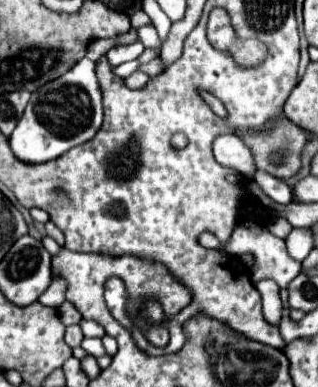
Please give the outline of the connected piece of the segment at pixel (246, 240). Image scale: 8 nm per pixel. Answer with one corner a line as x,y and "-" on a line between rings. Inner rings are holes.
241,221
233,229
233,233
231,233
231,237
229,237
229,241
225,245
221,245
221,241
208,231
203,232
203,235
199,237
199,243
205,249
217,249
217,251
223,251
223,253
227,253
231,257
239,257
243,253
253,253
255,263
251,267
251,279
273,279
279,287
287,287
289,281
301,271
301,261
295,261
287,253
285,241
279,241
277,237
273,237
269,233
269,229
265,225
261,225
261,223
245,223
245,221

